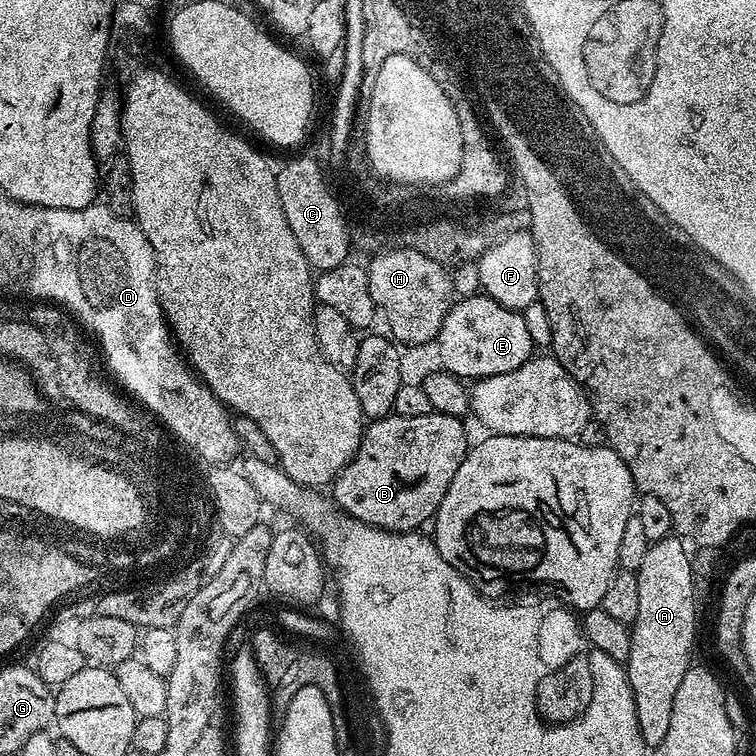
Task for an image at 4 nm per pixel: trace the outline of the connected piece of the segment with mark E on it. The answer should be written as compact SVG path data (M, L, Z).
M483 294L457 299L434 339L434 347L440 351L440 360L444 363L441 364L443 371L464 382L475 382L494 374L518 370L518 366L534 355L532 332L524 316L523 311L502 306Z

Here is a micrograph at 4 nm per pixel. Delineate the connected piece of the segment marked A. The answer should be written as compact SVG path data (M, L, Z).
M675 535L651 541L636 573L638 616L630 625L632 641L626 671L638 714L638 730L648 750L657 748L662 738L666 738L670 713L674 710L674 694L678 694L678 685L693 663L692 643L696 640L698 615L694 610L692 584L686 576L694 570L694 560L684 547L685 541Z

